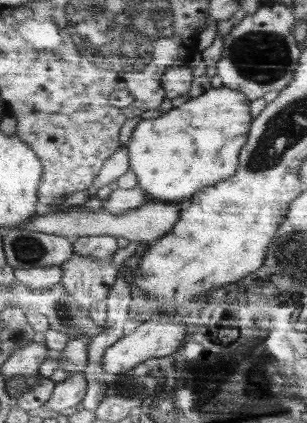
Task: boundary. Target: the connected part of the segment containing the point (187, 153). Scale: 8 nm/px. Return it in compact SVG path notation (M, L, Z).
M222 85L220 88L210 88L198 97L190 97L185 103L178 107L173 107L170 111L163 113L156 118L142 119L138 122L128 145L131 171L134 171L134 174L137 176L139 189L150 197L151 202L164 202L166 204L178 205L188 202L194 197L194 193L200 193L206 189L206 187L212 187L212 185L216 185L216 183L220 183L220 181L224 181L224 179L228 179L228 177L233 177L236 174L236 171L238 171L240 150L242 150L242 146L244 146L248 139L250 117L250 101L248 97L240 91L228 89L228 87Z

